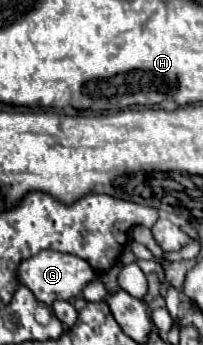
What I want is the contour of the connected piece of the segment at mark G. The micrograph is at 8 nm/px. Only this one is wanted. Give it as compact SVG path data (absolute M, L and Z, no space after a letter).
M42 250L36 256L32 256L30 260L24 260L20 264L18 278L20 278L20 284L28 286L34 292L34 296L38 296L38 300L42 300L46 306L52 306L52 302L56 302L56 300L76 298L84 290L84 286L96 278L96 272L80 256L64 254L64 252L56 252L56 250Z

